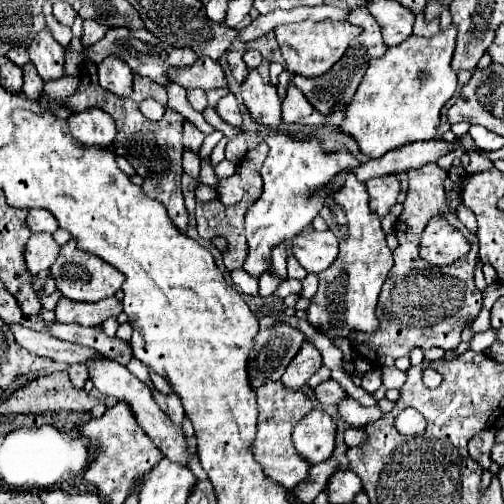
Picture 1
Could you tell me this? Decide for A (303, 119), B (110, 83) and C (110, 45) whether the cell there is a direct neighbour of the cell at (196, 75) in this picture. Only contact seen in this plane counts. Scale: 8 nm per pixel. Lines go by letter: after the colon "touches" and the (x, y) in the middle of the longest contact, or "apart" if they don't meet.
A: apart
B: apart
C: touches (180, 68)

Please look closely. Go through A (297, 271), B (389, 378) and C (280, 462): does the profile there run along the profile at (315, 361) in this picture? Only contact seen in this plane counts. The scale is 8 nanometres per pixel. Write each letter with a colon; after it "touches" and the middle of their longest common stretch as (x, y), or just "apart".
A: apart
B: apart
C: touches (289, 387)

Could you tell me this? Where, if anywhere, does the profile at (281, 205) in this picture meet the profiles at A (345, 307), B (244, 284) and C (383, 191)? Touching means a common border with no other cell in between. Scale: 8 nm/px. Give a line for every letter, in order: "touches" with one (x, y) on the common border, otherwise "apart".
A: touches (322, 203)
B: touches (249, 273)
C: apart

